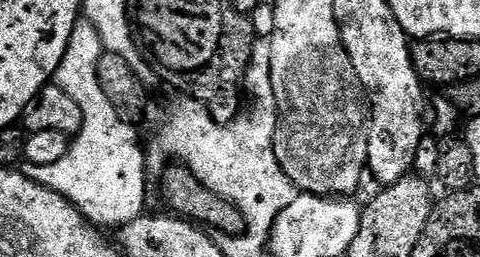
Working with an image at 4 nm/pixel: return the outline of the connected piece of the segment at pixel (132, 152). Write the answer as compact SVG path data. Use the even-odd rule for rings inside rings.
M77 23L66 55L56 68L54 81L76 100L82 109L84 126L75 134L66 156L49 166L25 166L23 173L32 181L62 194L92 224L118 229L140 217L145 210L147 156L141 134L139 137L136 129L119 117L119 110L111 105L99 85L96 68L104 52L99 31L89 23Z

